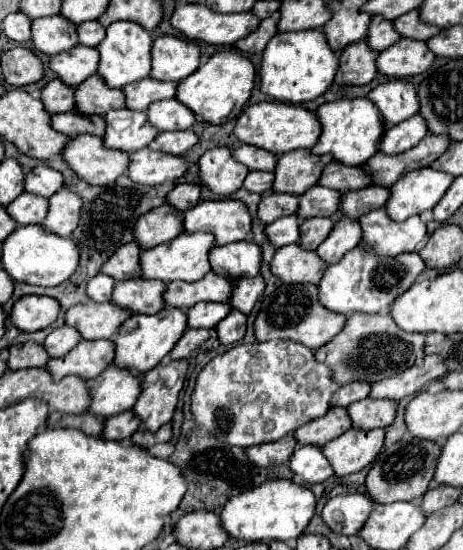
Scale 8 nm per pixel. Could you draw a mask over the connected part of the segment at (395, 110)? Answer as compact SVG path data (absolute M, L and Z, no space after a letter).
M393 79L383 85L377 85L369 93L369 99L379 107L387 125L397 125L413 117L419 109L415 85L401 79Z

